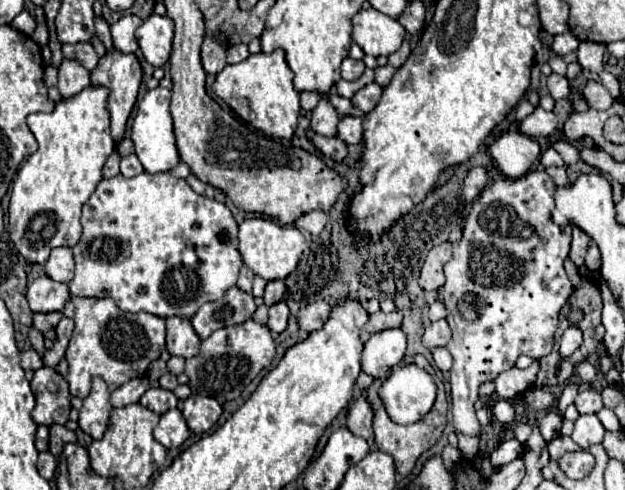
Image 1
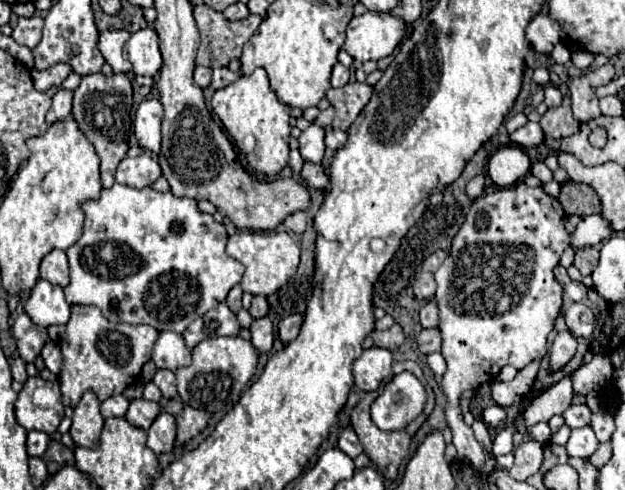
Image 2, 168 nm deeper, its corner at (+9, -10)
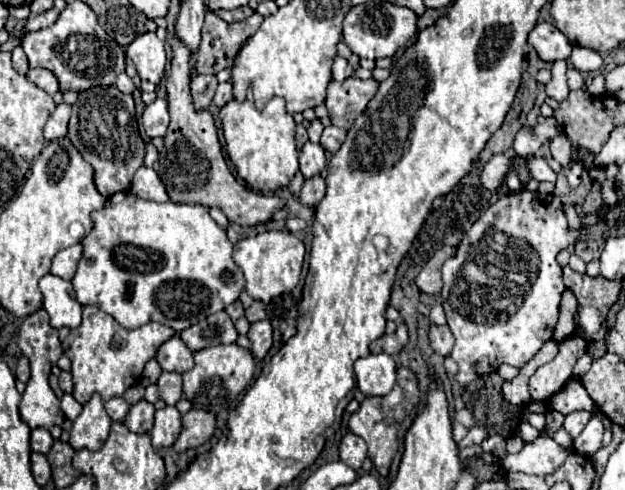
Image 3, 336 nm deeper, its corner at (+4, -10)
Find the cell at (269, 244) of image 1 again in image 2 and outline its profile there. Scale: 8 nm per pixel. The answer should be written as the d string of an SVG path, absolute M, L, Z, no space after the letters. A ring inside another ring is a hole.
M239 231L229 237L227 253L245 265L241 287L251 295L273 295L293 277L299 265L299 243L285 231Z

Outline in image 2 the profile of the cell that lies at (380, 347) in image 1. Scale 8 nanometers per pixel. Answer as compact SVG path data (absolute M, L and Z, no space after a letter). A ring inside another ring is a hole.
M383 347L363 349L361 357L353 363L355 387L361 391L375 391L379 385L391 377L391 351Z

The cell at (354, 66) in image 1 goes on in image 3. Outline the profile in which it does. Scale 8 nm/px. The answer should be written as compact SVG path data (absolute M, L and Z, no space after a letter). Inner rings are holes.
M338 55L338 57L334 59L334 65L332 65L332 79L344 81L344 79L352 77L352 73L354 73L354 69L348 65L348 61Z

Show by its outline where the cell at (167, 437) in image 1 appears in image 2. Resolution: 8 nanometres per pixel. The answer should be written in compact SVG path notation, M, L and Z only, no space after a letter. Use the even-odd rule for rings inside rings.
M161 413L153 425L149 427L149 439L147 439L147 447L155 453L155 455L161 455L161 453L167 453L173 449L173 443L175 443L175 417L169 415L169 413Z

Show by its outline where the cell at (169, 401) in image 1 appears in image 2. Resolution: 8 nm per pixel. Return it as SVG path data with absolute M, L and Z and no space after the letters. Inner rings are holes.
M133 399L129 409L127 409L127 415L125 419L135 425L135 427L141 427L141 429L149 429L151 423L155 421L155 417L161 413L161 407L159 403L155 401L147 401L147 399Z

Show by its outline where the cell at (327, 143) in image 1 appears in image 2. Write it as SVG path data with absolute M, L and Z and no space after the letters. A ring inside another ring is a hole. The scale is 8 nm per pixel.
M305 161L303 165L303 171L301 171L301 177L309 183L309 187L315 187L315 189L329 189L327 183L329 183L329 177L323 169L321 163L309 163Z

